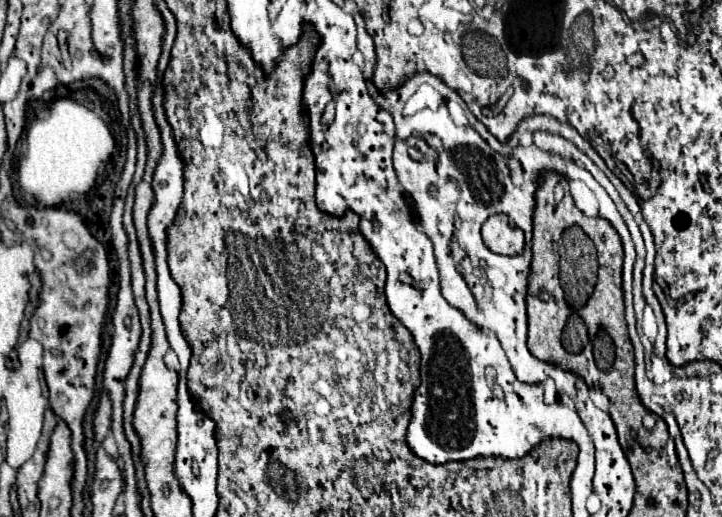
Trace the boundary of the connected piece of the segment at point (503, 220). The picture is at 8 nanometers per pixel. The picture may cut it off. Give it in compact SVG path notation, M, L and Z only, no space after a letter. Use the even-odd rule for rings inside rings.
M505 214L489 216L481 226L481 236L491 252L505 256L513 256L521 252L525 244L523 232Z

